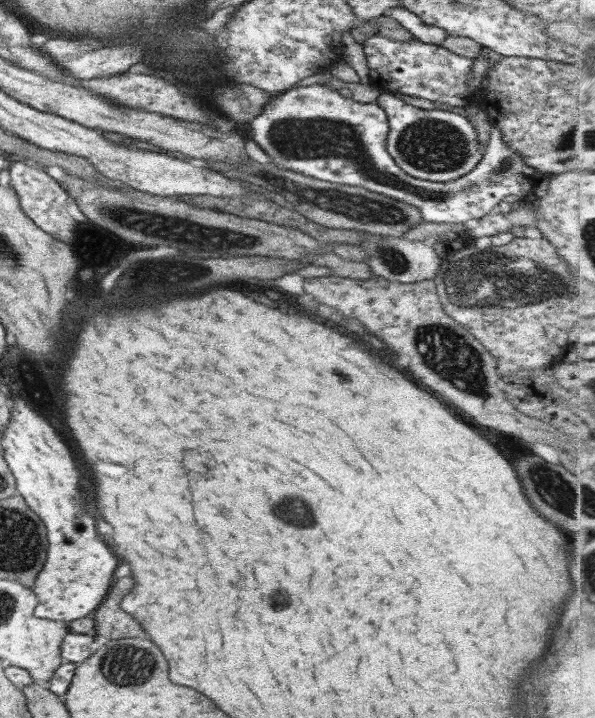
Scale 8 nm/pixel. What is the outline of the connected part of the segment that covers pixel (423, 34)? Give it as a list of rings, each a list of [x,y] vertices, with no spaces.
[[[404,7],[387,8],[387,14],[409,30],[418,41],[428,44],[440,44],[449,34],[438,26],[426,24],[419,16]]]

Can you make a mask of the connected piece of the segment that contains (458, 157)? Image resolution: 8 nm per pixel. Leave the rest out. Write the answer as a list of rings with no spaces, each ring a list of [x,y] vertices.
[[[392,93],[380,95],[377,103],[385,110],[390,127],[387,151],[408,176],[446,183],[468,174],[480,162],[483,152],[477,141],[477,130],[468,117],[442,109],[420,109]]]

